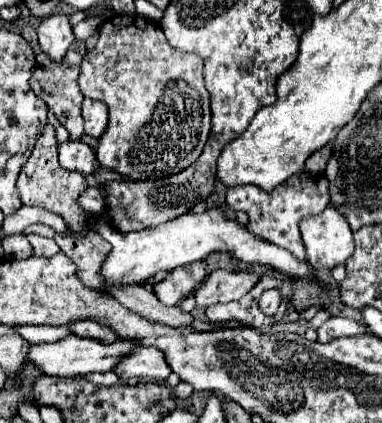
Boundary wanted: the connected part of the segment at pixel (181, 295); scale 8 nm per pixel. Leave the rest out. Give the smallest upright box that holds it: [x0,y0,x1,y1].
[154,261,206,307]

